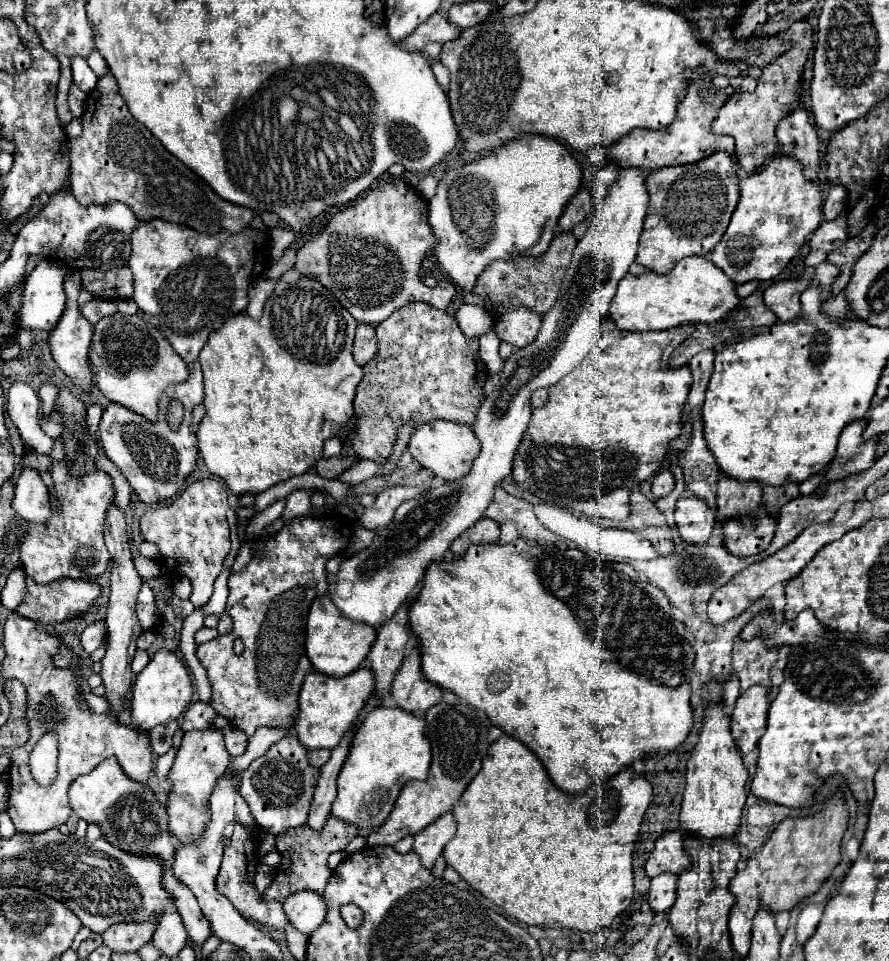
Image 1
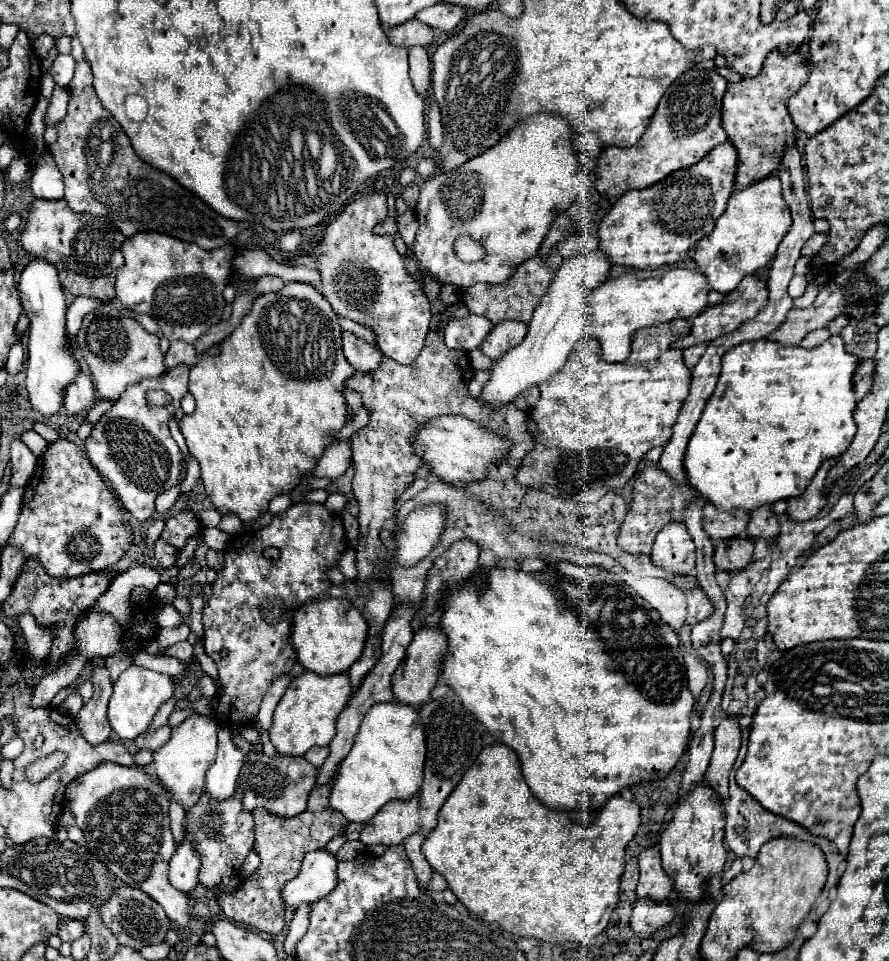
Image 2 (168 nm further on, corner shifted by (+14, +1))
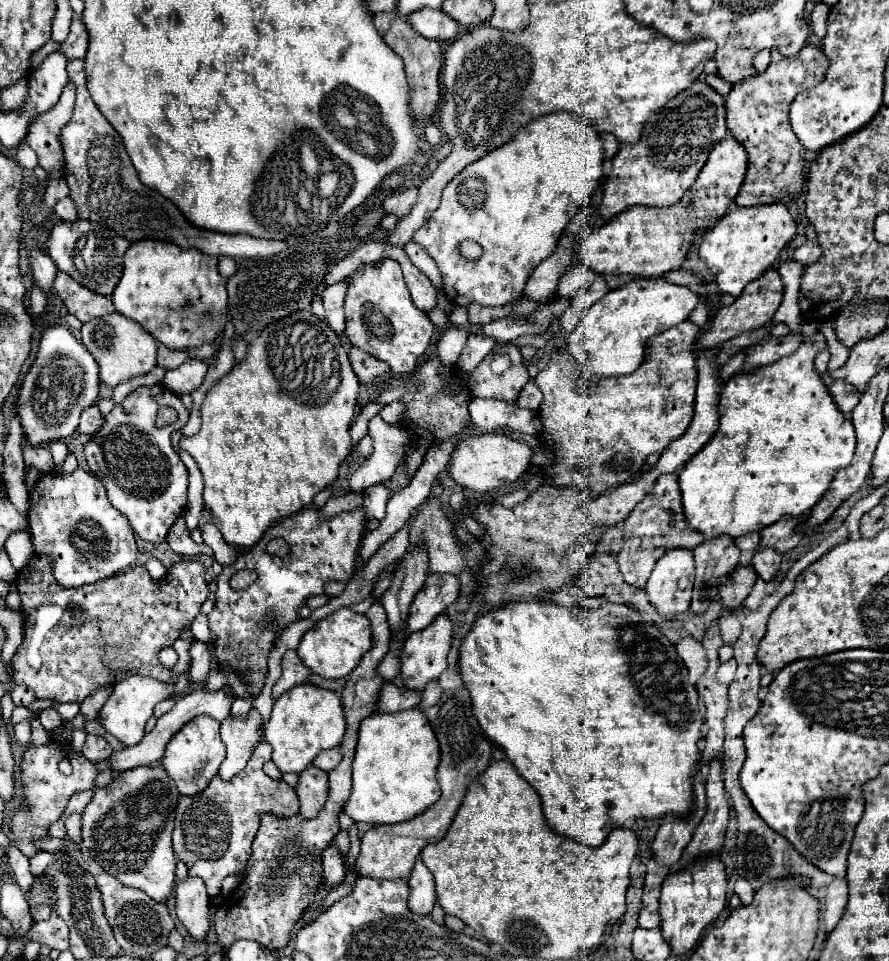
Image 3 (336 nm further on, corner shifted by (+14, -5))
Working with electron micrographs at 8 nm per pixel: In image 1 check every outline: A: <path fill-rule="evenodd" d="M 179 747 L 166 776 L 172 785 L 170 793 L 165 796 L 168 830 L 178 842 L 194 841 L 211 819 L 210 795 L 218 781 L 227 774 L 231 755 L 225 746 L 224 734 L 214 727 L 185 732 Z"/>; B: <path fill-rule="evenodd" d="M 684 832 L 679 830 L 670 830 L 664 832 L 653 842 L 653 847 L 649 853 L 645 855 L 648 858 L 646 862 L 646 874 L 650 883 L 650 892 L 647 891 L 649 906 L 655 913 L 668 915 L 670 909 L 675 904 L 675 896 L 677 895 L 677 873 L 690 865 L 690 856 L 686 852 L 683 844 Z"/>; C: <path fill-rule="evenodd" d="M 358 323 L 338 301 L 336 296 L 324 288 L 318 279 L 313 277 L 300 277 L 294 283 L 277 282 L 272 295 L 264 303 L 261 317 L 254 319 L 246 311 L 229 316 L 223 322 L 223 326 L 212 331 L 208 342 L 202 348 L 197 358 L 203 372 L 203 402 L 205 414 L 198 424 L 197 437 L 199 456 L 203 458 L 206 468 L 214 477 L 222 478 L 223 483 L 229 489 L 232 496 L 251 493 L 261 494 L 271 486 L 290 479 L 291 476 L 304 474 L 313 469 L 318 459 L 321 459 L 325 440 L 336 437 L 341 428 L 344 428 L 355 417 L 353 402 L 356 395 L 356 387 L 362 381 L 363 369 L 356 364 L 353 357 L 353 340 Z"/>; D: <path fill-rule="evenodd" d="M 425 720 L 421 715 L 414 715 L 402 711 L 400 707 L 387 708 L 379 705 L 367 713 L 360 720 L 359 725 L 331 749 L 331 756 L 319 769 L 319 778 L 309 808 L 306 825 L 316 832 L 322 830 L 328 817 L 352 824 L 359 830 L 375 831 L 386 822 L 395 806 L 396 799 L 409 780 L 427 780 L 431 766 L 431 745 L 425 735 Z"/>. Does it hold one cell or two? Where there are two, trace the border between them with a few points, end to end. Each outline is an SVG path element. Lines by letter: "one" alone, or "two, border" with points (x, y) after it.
A: one
B: two, border (676, 873), (661, 871), (649, 880)
C: one
D: two, border (355, 729), (350, 736), (348, 751), (337, 774), (336, 792), (330, 806), (331, 814)

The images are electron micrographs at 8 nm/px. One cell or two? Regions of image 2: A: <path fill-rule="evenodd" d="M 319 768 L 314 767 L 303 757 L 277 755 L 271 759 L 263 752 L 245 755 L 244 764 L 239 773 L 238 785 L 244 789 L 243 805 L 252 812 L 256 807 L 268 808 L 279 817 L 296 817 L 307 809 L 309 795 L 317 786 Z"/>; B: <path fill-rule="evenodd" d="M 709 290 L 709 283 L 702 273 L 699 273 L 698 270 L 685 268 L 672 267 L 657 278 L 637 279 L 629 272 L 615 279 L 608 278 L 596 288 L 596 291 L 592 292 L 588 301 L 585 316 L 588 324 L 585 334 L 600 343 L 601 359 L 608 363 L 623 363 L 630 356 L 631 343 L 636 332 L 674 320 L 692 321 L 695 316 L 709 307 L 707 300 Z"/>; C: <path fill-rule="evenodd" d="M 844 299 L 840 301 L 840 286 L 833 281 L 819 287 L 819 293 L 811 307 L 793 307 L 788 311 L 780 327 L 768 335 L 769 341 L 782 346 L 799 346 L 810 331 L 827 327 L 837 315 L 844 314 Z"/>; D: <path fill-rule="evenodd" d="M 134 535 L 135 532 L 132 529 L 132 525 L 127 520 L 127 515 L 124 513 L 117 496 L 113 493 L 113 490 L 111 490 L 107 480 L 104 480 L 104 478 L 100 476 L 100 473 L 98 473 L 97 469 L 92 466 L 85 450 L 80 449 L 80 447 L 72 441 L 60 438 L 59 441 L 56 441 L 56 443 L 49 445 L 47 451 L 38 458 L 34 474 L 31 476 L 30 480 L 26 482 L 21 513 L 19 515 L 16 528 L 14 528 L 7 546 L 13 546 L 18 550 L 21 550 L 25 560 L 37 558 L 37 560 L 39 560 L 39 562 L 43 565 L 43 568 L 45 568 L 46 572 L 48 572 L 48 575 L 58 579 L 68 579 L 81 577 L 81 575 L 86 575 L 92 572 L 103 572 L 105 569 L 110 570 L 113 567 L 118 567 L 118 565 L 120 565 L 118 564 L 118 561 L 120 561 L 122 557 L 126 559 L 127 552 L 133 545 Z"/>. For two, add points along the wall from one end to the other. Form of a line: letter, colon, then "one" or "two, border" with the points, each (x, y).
A: one
B: one
C: one
D: one

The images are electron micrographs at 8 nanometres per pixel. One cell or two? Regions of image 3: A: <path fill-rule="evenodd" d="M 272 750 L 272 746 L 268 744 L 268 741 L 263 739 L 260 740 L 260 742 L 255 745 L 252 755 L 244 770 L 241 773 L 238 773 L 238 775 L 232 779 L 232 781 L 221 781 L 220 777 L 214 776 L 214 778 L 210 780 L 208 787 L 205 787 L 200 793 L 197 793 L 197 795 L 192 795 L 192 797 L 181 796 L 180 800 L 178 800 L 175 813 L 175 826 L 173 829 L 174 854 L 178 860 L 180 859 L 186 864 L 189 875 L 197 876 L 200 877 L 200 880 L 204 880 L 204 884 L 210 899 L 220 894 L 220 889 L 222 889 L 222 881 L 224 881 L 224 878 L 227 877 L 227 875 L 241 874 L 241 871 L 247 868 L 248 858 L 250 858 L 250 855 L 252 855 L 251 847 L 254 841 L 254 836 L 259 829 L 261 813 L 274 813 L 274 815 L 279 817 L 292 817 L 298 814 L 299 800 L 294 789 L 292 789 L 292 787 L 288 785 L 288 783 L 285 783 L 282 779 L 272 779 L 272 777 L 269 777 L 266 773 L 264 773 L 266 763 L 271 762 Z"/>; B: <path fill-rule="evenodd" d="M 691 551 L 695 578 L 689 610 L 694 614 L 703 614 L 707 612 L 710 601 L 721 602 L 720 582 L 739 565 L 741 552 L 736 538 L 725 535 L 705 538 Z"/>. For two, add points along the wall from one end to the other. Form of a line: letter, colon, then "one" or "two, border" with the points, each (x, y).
A: one
B: one

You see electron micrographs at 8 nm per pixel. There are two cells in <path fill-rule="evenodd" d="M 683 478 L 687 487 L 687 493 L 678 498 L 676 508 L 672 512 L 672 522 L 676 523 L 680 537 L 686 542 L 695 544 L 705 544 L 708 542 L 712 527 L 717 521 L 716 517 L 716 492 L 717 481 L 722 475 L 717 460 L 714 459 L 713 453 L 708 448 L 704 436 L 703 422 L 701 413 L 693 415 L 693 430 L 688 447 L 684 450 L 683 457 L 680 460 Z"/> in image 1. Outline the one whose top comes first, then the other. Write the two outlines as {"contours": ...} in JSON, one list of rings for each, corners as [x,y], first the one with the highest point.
{"contours":[[[[701,413],[693,415],[693,430],[688,447],[680,460],[687,491],[703,498],[712,509],[717,509],[717,481],[722,475],[717,460],[708,448],[704,436]]],[[[689,492],[678,498],[675,507],[671,520],[676,523],[682,540],[695,544],[707,543],[717,521],[716,510],[703,498]]]]}

